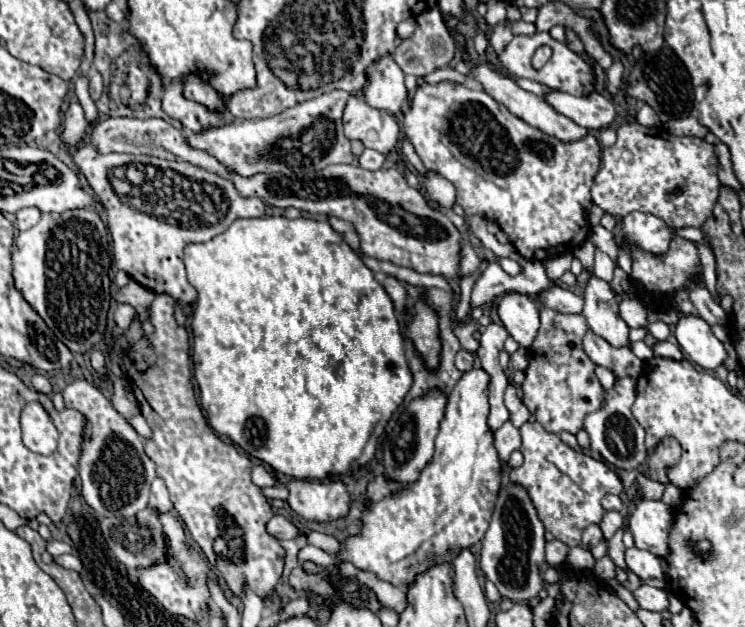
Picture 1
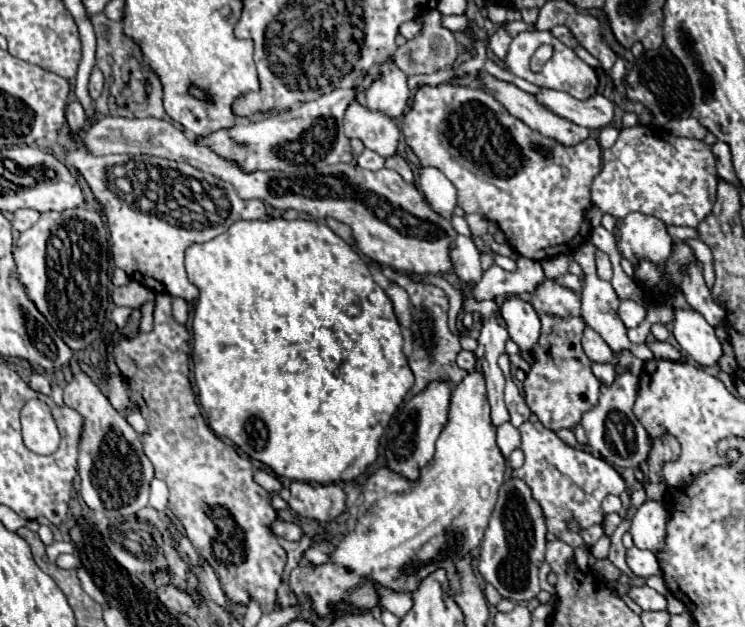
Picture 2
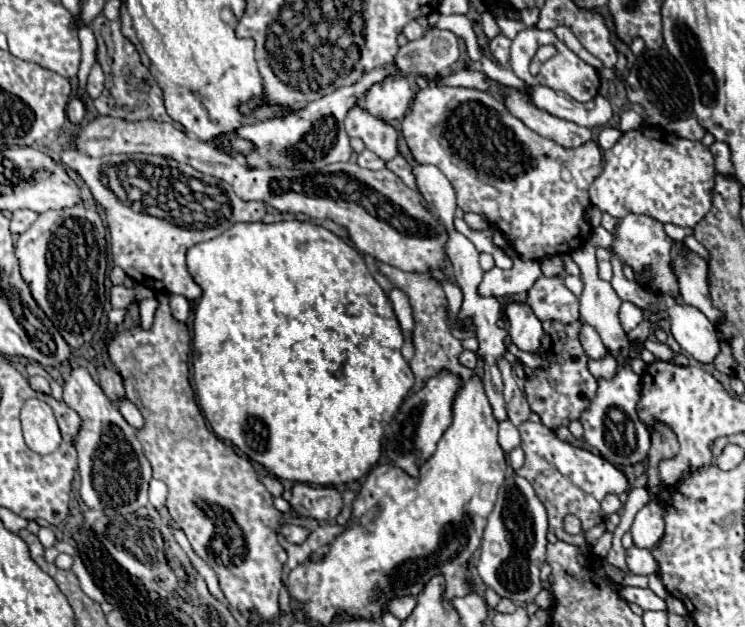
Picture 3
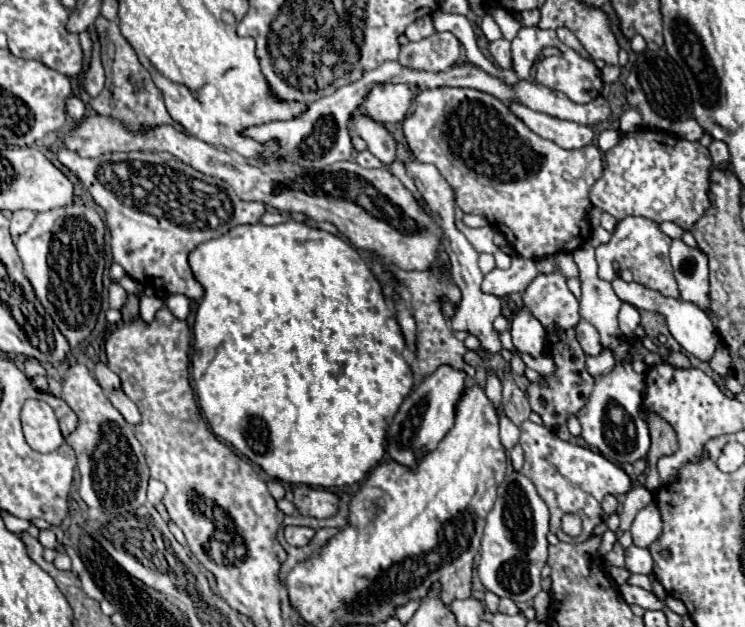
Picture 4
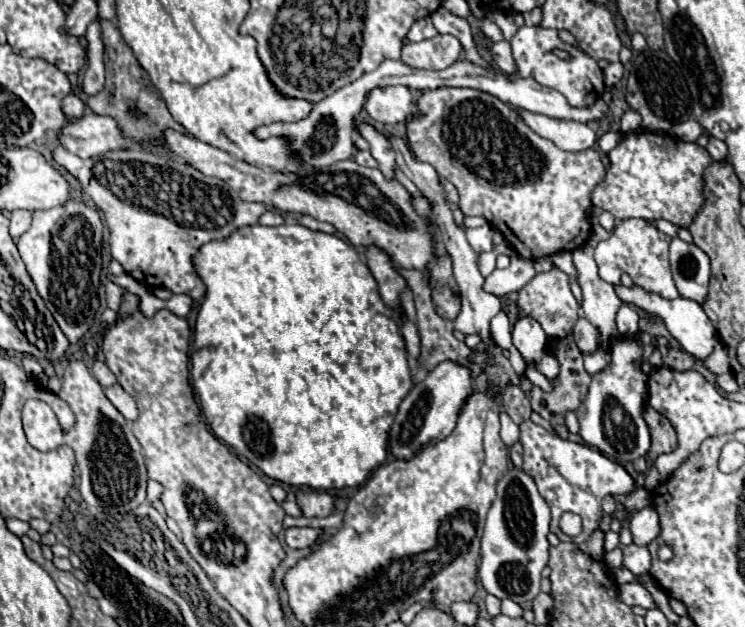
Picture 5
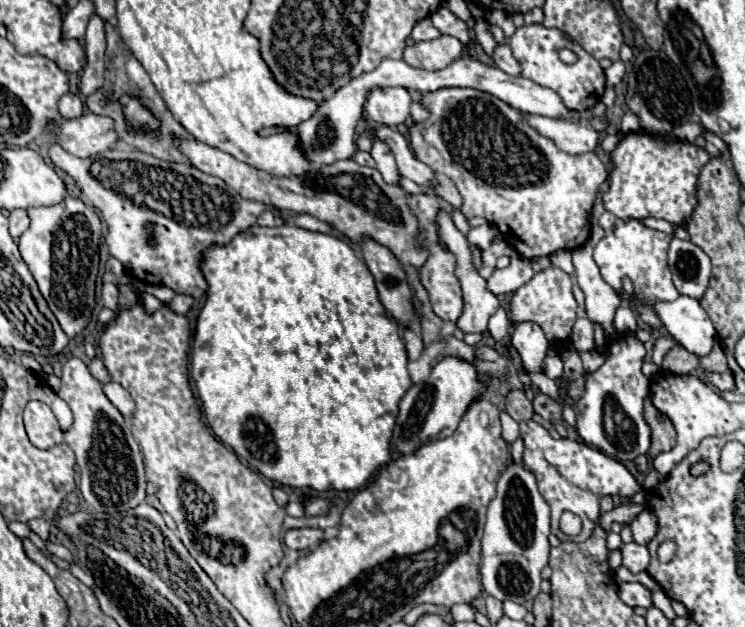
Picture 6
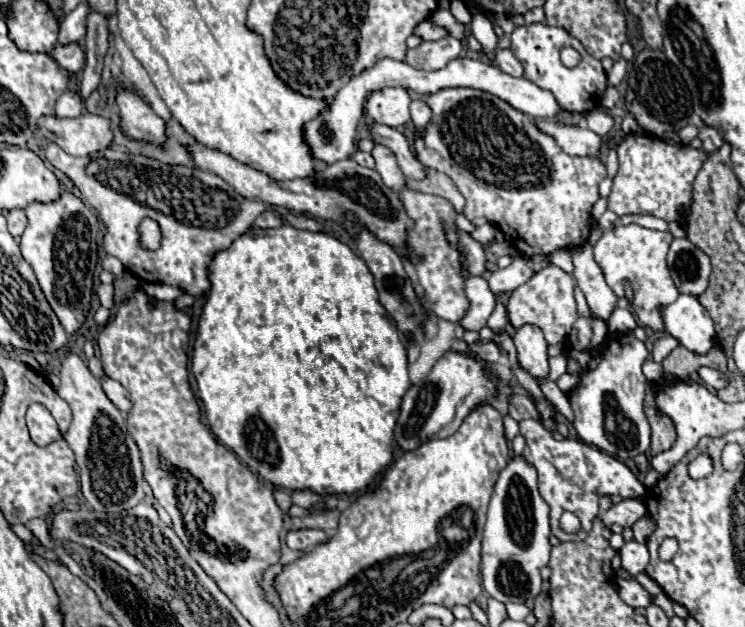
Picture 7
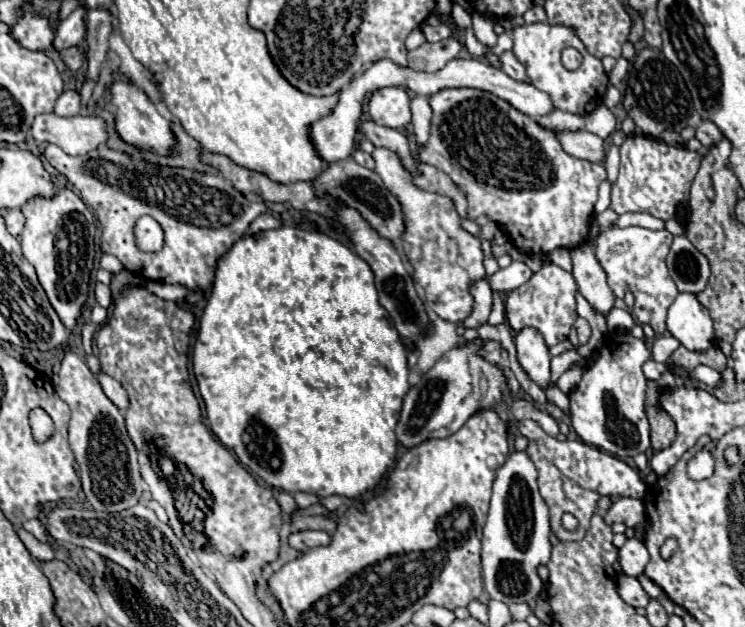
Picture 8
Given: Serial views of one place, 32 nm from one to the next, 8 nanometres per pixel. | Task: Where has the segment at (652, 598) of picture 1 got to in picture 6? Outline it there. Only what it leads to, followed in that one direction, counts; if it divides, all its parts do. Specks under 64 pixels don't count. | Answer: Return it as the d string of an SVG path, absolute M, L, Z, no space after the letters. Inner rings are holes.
M618 582L618 594L622 598L622 602L626 602L628 606L642 606L642 608L650 608L652 606L652 594L638 582Z

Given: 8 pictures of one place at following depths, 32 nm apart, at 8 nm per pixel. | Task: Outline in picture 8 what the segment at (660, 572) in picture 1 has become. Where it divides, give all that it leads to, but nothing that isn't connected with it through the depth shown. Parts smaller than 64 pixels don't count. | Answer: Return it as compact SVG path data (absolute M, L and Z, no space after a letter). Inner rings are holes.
M628 538L626 544L620 548L620 566L626 576L638 578L644 572L648 560L650 560L650 554L638 538Z

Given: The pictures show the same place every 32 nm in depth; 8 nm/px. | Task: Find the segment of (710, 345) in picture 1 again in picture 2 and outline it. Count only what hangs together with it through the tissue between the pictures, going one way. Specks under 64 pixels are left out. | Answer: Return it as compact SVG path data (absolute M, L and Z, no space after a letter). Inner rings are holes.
M666 296L666 302L662 300L660 304L668 304L674 312L672 334L680 348L698 364L714 366L722 356L722 346L714 334L714 326L710 326L694 308L674 308L670 296Z

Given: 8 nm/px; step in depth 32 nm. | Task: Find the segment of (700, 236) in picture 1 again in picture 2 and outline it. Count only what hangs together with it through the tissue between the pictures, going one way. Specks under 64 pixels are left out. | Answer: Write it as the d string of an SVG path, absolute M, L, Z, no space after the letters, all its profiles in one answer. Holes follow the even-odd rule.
M668 226L668 234L674 240L688 240L688 238L696 238L696 228L676 228L676 226Z

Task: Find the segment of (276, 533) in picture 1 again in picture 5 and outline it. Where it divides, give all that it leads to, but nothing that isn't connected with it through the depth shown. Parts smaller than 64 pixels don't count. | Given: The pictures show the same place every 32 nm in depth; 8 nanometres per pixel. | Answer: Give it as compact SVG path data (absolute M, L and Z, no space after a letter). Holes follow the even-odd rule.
M288 528L286 544L290 548L312 548L320 536L322 536L322 530L316 530L316 528Z

